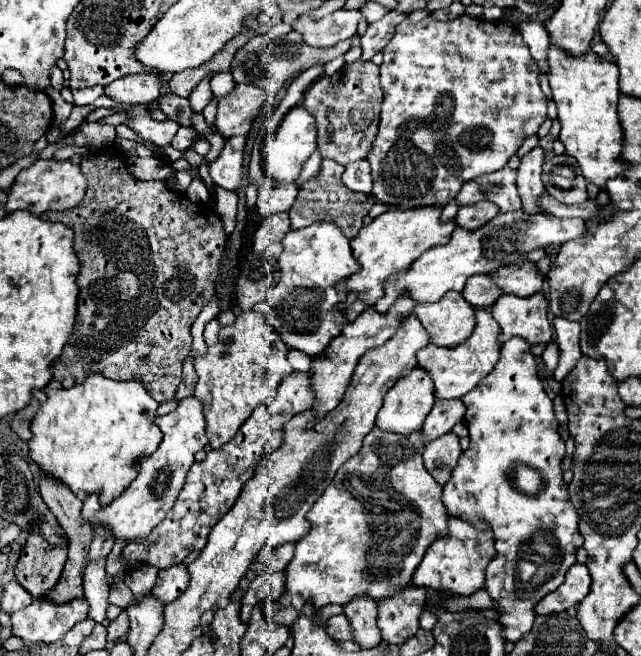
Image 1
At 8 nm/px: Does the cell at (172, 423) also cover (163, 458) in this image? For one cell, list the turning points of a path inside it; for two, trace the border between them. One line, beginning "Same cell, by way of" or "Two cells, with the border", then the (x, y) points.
Same cell, by way of (165, 427), (174, 442), (163, 454)

